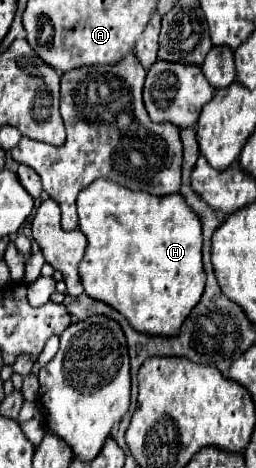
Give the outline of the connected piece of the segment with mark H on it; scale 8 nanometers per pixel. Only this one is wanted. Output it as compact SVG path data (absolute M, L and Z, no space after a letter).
M97 179L79 193L77 213L79 231L87 237L85 257L79 263L79 277L85 293L91 299L117 309L139 333L151 337L179 335L183 321L199 303L205 287L205 273L201 263L201 221L187 207L185 199L179 193L157 199L153 195L145 195L145 191L131 191L121 187L111 179Z

